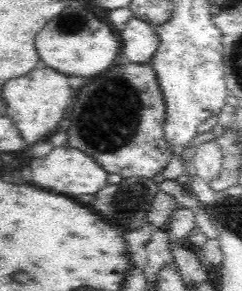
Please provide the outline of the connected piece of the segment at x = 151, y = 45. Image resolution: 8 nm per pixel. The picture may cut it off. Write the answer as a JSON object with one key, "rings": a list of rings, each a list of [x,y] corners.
{"rings":[[[133,16],[119,28],[122,42],[120,61],[127,63],[150,62],[160,46],[157,27]]]}

